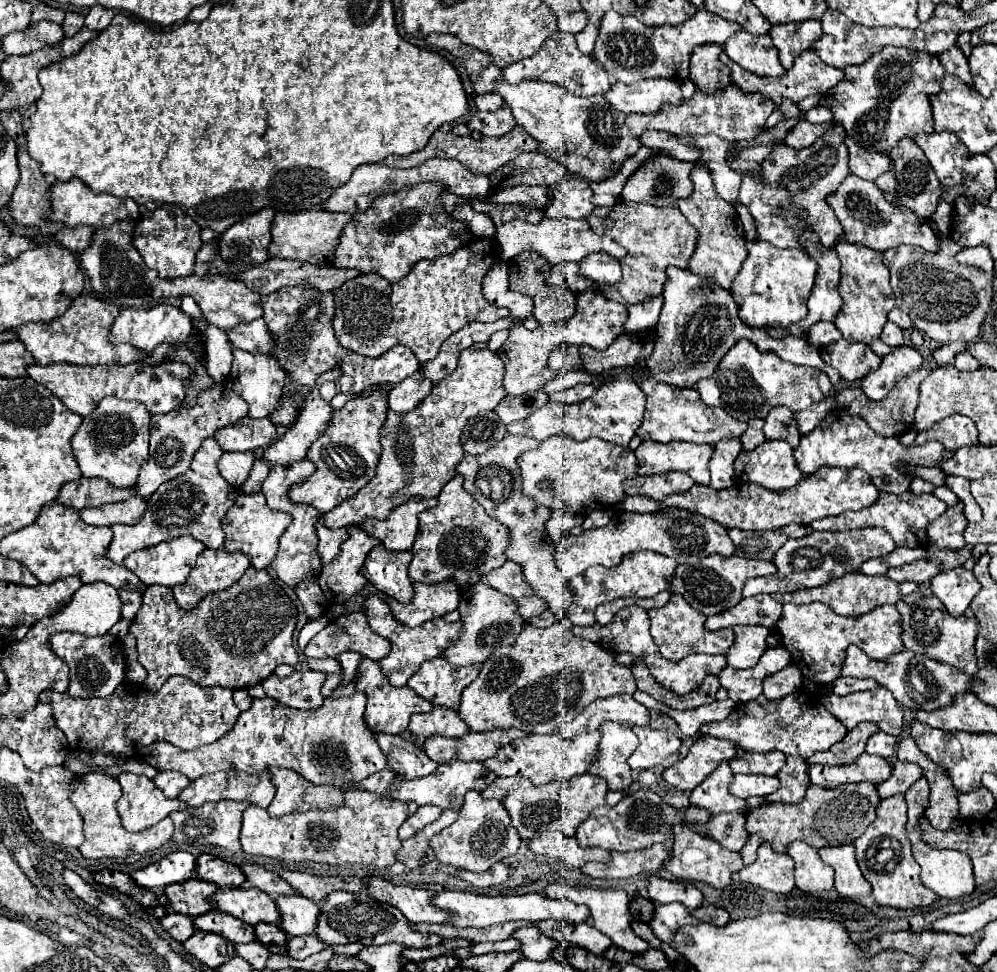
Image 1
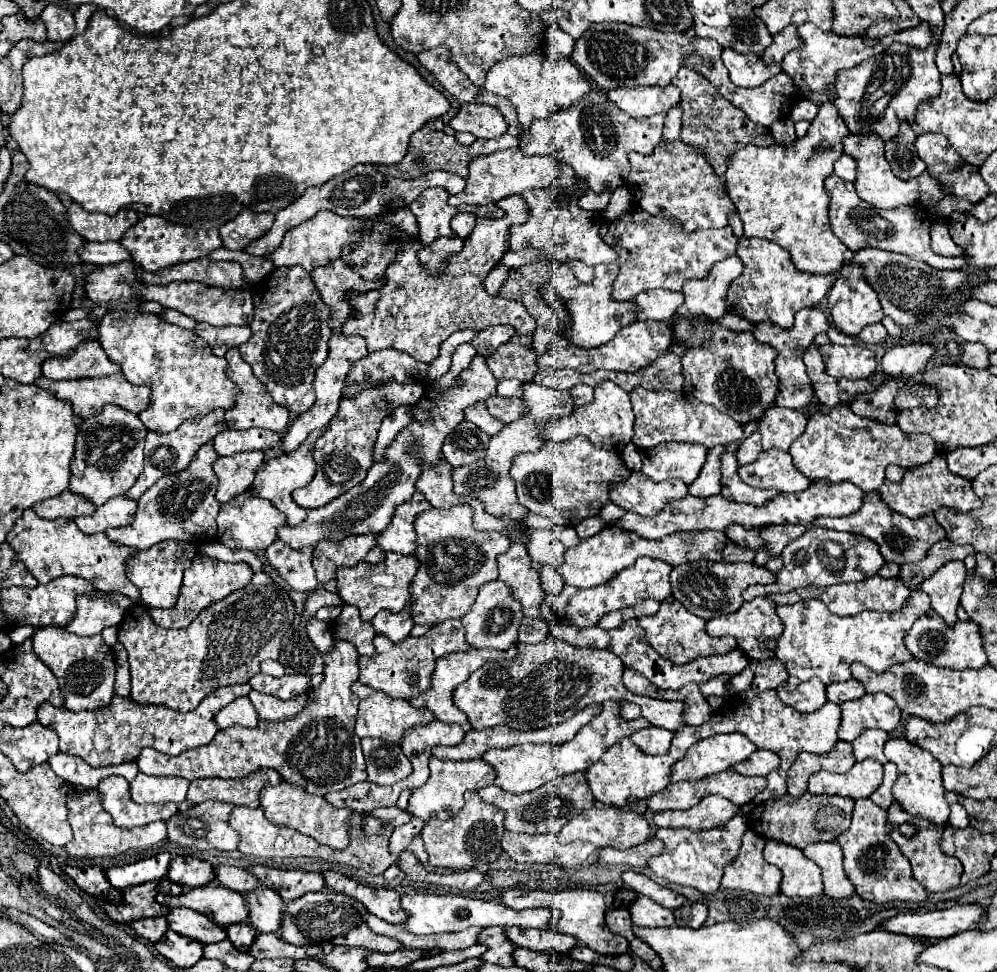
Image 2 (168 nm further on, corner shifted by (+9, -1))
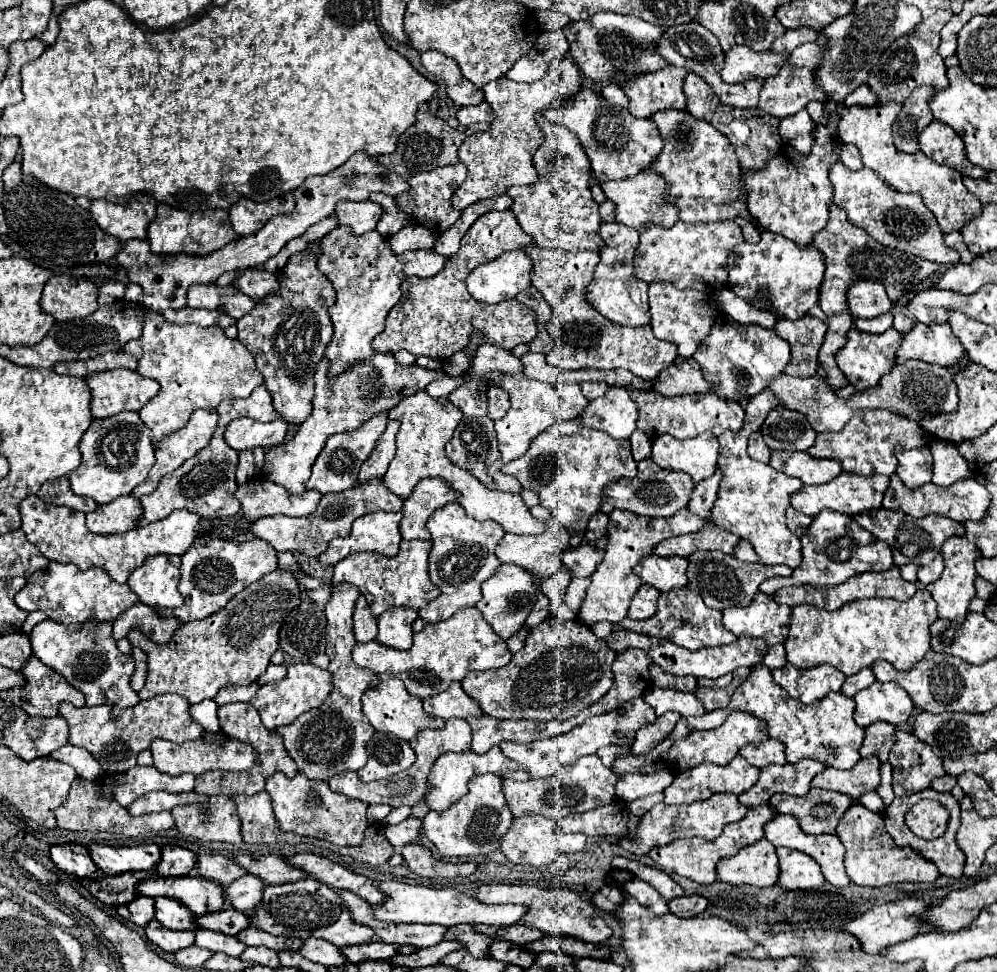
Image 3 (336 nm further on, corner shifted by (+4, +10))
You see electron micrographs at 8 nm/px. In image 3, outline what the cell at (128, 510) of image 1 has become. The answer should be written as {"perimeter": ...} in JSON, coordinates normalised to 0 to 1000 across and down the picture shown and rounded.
{"perimeter":[[[121,510],[105,521],[99,521],[95,527],[87,529],[87,543],[93,549],[123,549],[137,543],[137,535],[143,529],[143,521],[137,512]]]}

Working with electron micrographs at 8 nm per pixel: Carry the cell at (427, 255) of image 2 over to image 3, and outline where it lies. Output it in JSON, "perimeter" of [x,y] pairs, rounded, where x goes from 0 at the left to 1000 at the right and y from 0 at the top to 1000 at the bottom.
{"perimeter":[[[338,233],[334,239],[330,239],[322,247],[320,276],[330,284],[338,300],[338,309],[330,317],[336,344],[326,362],[326,366],[334,370],[334,383],[342,383],[342,379],[350,379],[350,374],[354,374],[356,370],[366,370],[376,362],[372,358],[372,350],[384,342],[386,325],[400,311],[402,290],[406,286],[432,286],[444,276],[444,272],[446,263],[434,257],[396,261],[392,257],[390,245],[380,241],[378,237],[356,243],[352,235]]]}

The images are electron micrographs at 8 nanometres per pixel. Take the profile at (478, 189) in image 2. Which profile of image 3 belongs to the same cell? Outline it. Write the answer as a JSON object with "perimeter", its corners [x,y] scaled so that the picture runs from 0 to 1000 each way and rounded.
{"perimeter":[[[571,60],[557,62],[549,78],[537,86],[519,86],[509,82],[507,78],[490,84],[484,95],[486,103],[496,115],[496,123],[490,128],[488,136],[478,136],[460,150],[460,167],[466,169],[468,183],[452,202],[454,214],[466,216],[474,208],[507,200],[507,195],[513,191],[535,189],[535,185],[539,185],[539,177],[535,173],[535,156],[545,146],[543,134],[537,126],[537,115],[545,113],[561,99],[573,99],[581,93],[581,70]]]}

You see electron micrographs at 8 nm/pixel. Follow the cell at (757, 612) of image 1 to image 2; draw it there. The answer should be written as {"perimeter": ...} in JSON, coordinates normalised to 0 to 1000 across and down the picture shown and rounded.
{"perimeter":[[[758,614],[754,618],[748,618],[744,620],[744,624],[736,631],[728,631],[728,633],[720,633],[716,637],[712,637],[708,641],[708,651],[710,653],[716,653],[716,655],[724,655],[724,653],[734,653],[738,655],[740,659],[740,666],[752,674],[754,678],[758,680],[764,680],[764,678],[772,678],[776,676],[776,670],[778,670],[778,657],[784,649],[784,641],[778,633],[778,620],[774,620],[774,616],[770,614]]]}

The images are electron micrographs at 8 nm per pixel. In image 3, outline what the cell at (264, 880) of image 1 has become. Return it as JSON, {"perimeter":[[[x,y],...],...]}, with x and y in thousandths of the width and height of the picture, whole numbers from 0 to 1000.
{"perimeter":[[[200,879],[196,897],[200,897],[200,901],[214,905],[218,909],[224,909],[224,912],[232,909],[234,905],[248,899],[242,891],[238,891],[232,883],[228,883],[224,879]]]}

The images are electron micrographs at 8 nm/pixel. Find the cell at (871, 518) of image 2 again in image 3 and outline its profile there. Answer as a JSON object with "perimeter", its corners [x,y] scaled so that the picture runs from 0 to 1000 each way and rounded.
{"perimeter":[[[876,525],[876,527],[866,527],[864,531],[858,531],[860,539],[866,541],[868,545],[872,545],[874,549],[878,549],[882,556],[888,556],[896,568],[896,578],[900,582],[906,580],[918,580],[918,582],[930,582],[936,578],[936,574],[944,568],[944,562],[950,553],[954,551],[968,551],[968,543],[966,539],[954,535],[954,533],[946,533],[940,529],[934,529],[930,533],[916,533],[910,531],[906,527],[896,527],[896,525]]]}

